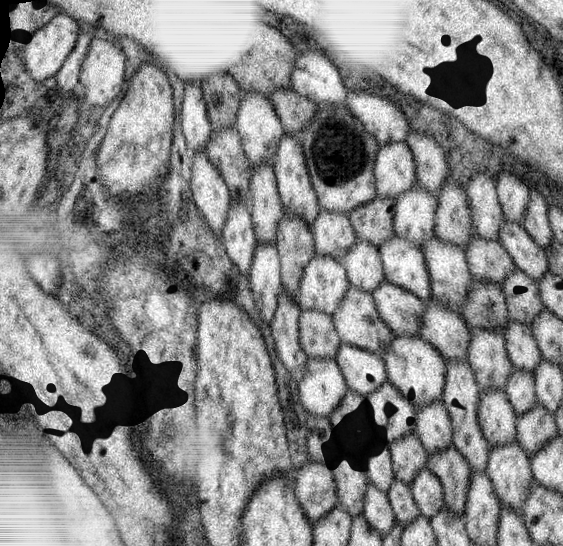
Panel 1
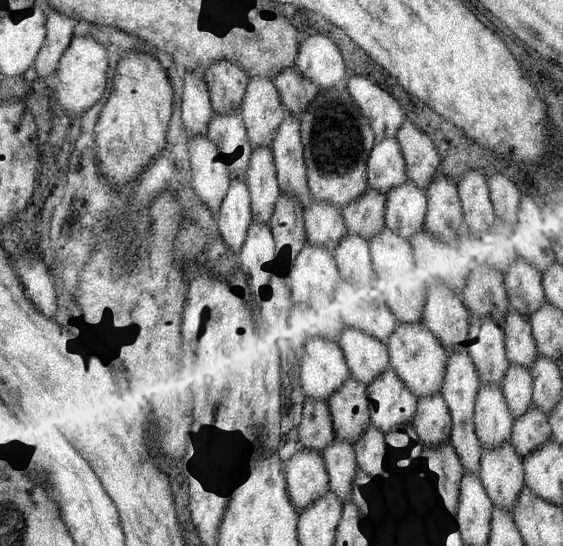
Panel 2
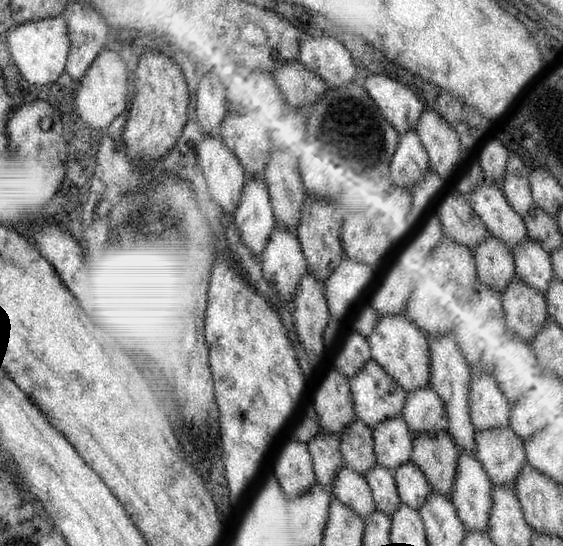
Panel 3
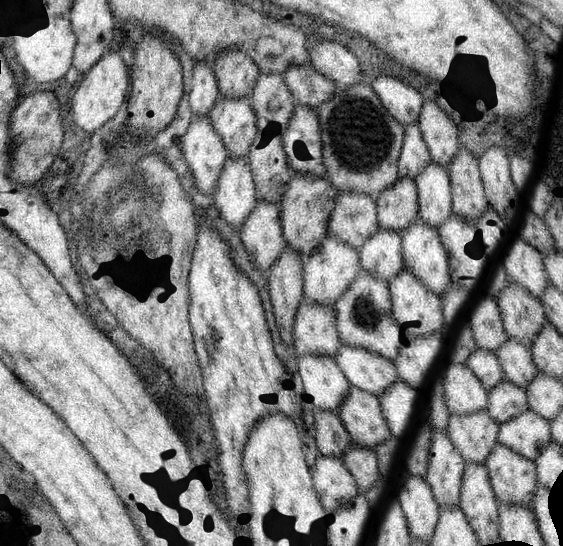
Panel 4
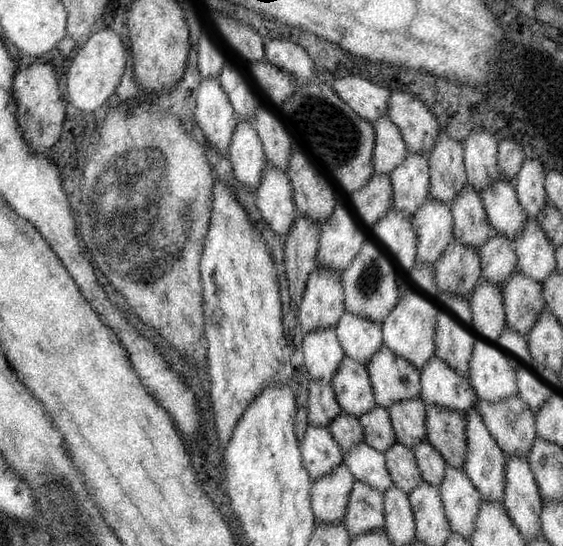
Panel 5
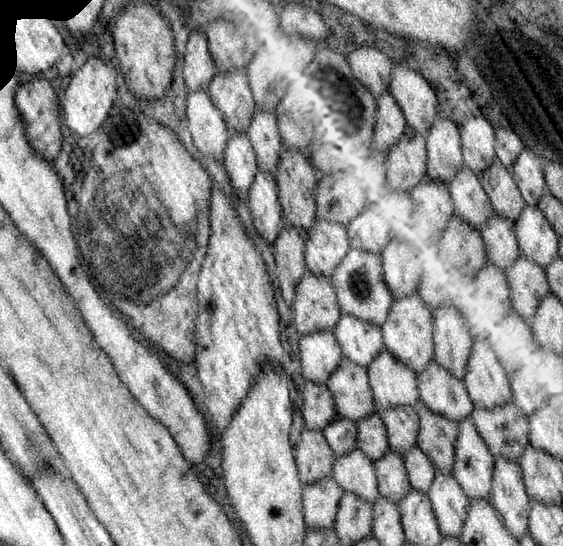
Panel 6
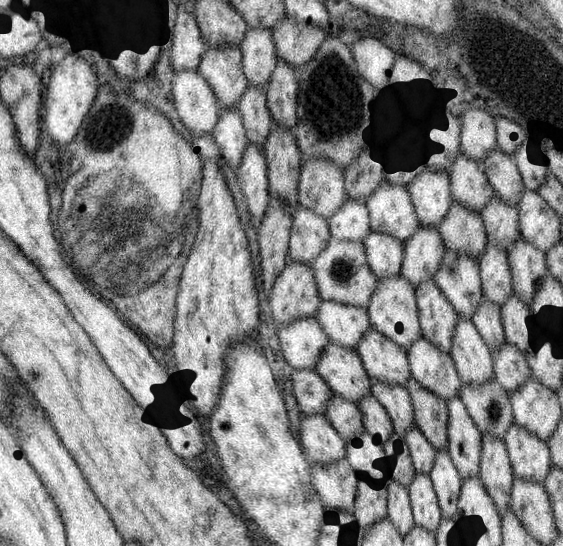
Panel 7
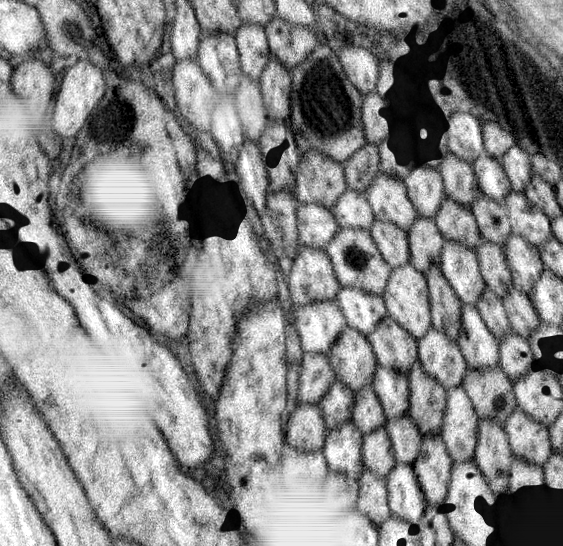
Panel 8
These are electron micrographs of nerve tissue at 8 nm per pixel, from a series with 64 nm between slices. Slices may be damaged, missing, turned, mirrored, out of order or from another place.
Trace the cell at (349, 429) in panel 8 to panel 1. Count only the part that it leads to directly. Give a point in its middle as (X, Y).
(377, 510)

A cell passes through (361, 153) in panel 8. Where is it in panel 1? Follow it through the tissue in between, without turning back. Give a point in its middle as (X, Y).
(373, 223)

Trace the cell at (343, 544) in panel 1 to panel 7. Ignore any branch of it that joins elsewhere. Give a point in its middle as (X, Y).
(336, 484)

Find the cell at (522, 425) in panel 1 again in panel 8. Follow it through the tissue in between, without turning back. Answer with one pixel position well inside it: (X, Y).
(515, 359)

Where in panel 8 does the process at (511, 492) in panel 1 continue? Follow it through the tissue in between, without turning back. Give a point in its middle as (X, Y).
(491, 391)

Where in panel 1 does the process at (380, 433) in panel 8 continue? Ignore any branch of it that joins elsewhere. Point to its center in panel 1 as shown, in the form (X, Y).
(405, 511)

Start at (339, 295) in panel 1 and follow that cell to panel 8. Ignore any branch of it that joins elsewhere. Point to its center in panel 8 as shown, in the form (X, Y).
(317, 225)

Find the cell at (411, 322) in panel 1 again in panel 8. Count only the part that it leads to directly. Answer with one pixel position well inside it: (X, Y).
(391, 240)

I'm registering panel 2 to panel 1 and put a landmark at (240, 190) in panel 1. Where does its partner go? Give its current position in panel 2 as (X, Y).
(240, 184)

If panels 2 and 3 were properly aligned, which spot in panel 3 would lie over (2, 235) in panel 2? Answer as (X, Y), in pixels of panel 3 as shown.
(29, 232)

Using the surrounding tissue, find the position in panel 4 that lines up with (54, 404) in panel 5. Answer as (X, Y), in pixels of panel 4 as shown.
(63, 411)

